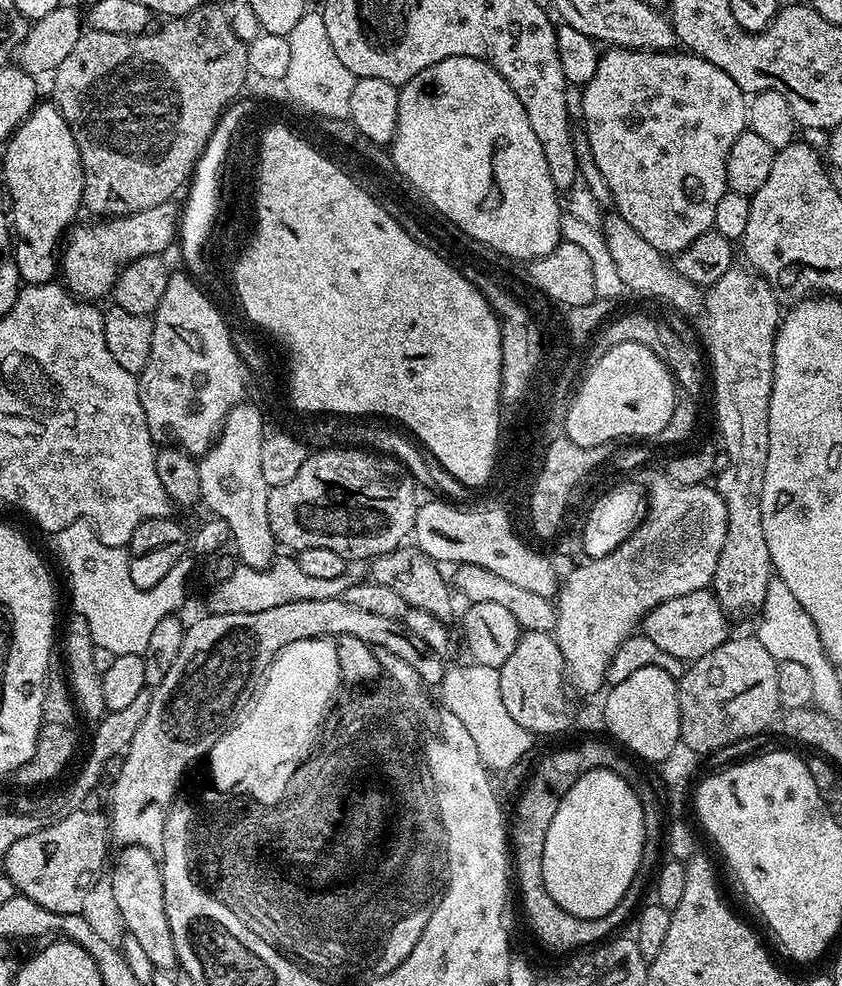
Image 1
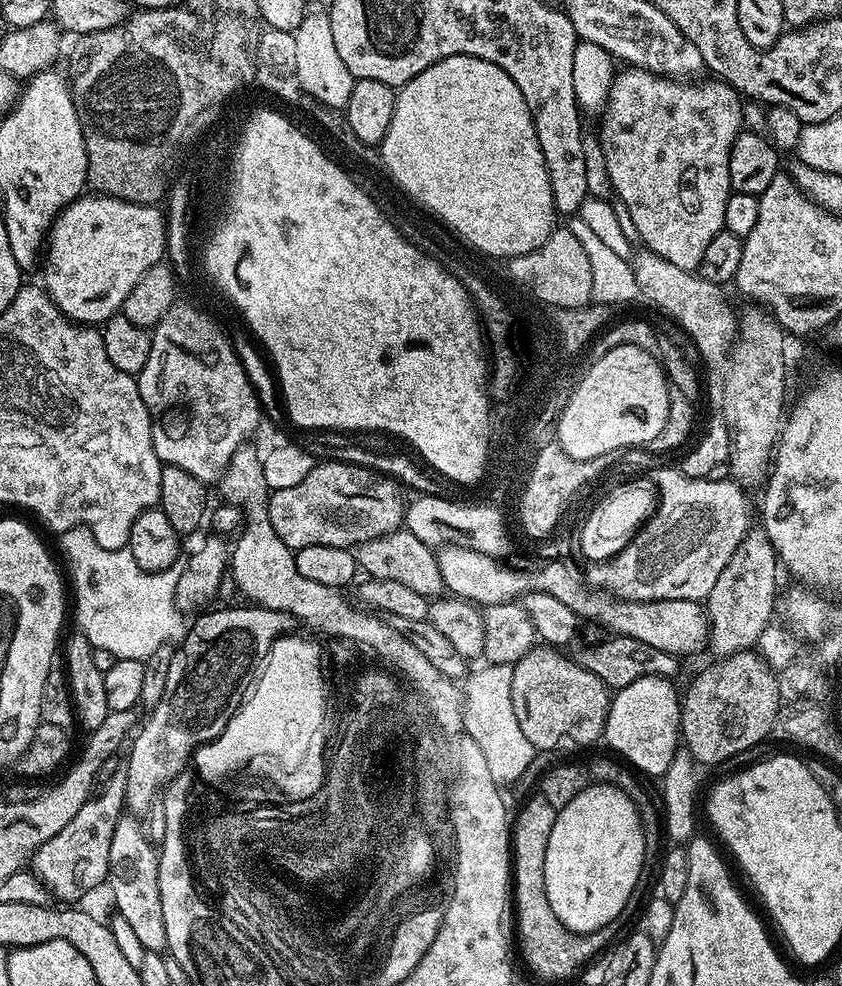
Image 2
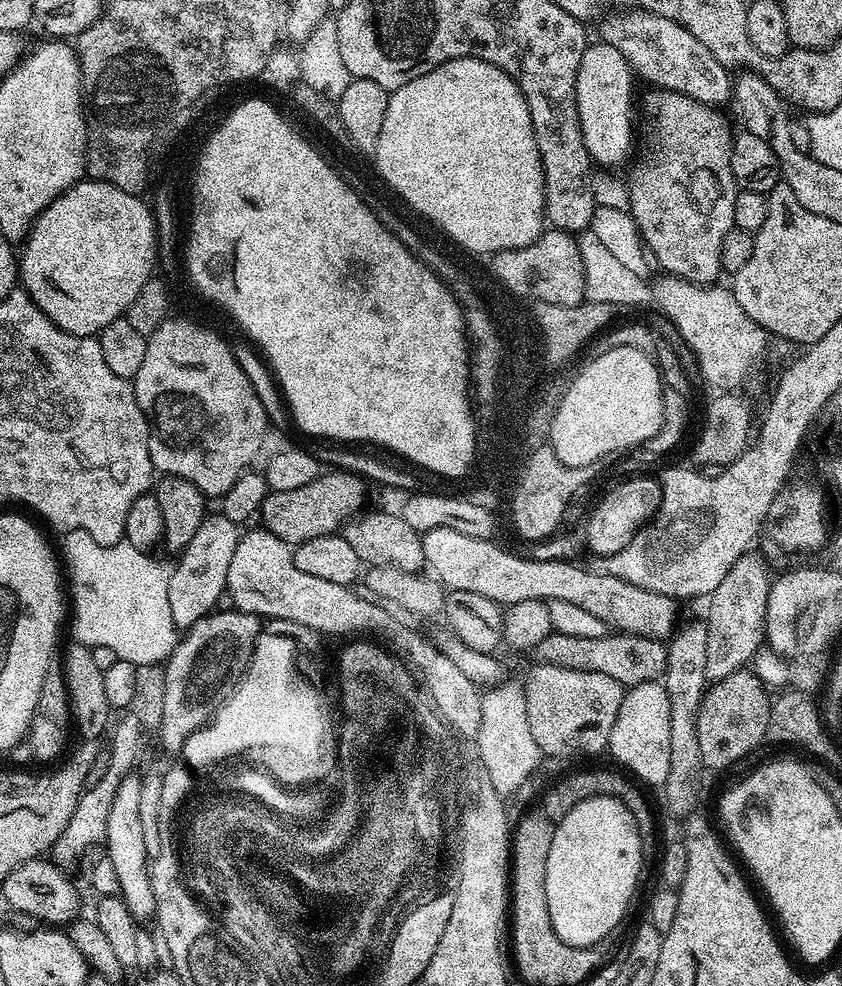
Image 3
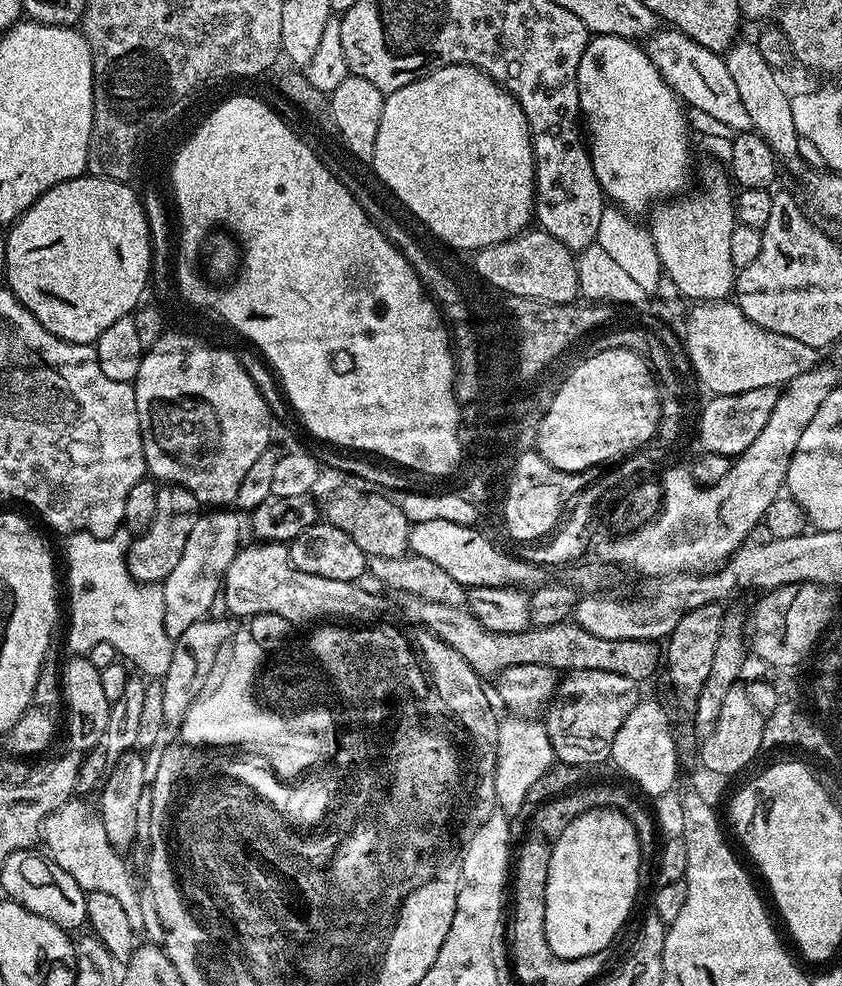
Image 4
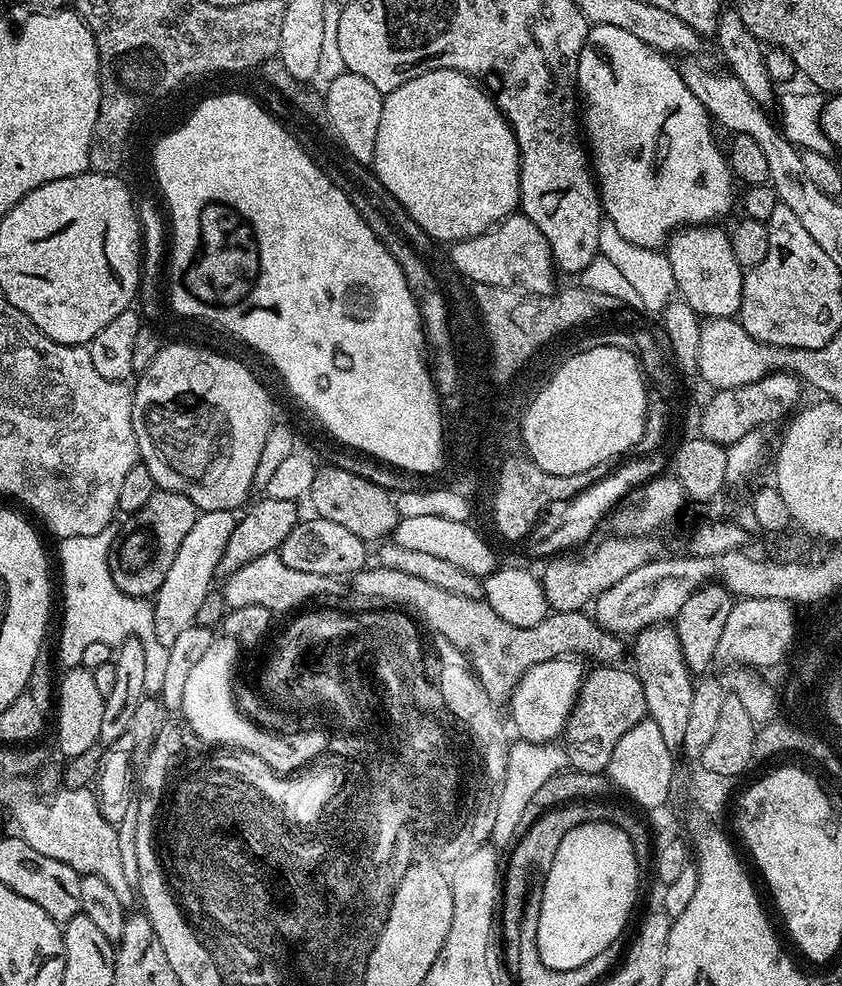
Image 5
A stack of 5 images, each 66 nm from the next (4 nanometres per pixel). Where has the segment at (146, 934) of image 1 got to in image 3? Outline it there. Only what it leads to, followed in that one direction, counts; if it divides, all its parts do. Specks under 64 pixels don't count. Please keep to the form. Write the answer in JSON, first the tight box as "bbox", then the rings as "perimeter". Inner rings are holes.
{"bbox":[104,774,156,922],"perimeter":[[[130,774],[122,778],[118,790],[114,794],[114,802],[110,805],[110,818],[106,818],[106,834],[104,840],[108,844],[106,858],[117,874],[120,883],[119,893],[126,902],[130,914],[137,922],[151,921],[156,915],[154,890],[152,889],[152,874],[150,871],[150,851],[143,841],[142,825],[139,817],[138,806],[141,802],[141,777]]]}

